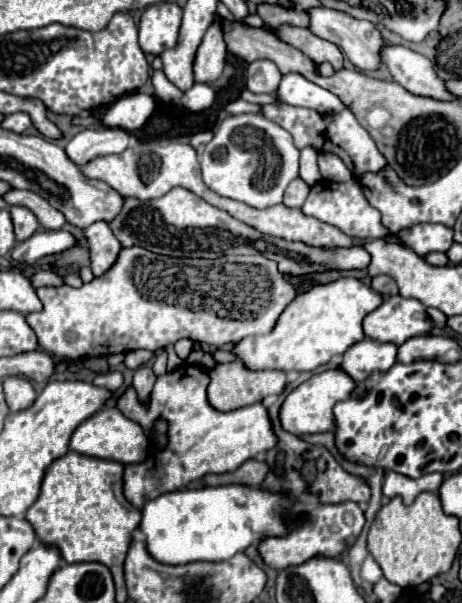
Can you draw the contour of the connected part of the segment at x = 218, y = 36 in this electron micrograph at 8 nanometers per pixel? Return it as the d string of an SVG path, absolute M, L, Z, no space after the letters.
M222 20L212 22L212 26L206 30L204 40L198 48L196 62L194 62L194 76L196 82L212 84L220 78L224 62L226 62L226 42L224 42L224 28Z

